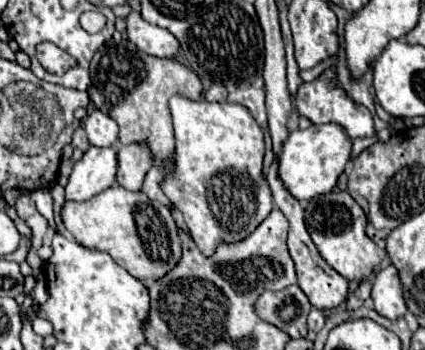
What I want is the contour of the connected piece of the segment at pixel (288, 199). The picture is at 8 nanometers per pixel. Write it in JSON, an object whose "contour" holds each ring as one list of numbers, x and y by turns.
{"contour":[[277,161,271,165,269,173,267,173,267,183,269,183,269,189,271,189,271,195,273,195,273,203,275,207,279,207,283,211,283,215,287,217,289,221,289,237,287,237,287,247,289,247,289,253,295,261,295,269,297,269,297,283,301,287,301,291,307,295,307,299,311,301,313,307,317,309,335,309,339,307,345,297,347,297,347,279,341,277,333,267,329,267,323,257,319,255,317,247,313,245,307,229,305,229,305,221,303,221,303,209,299,205,299,201,283,187,281,179,277,177]]}

